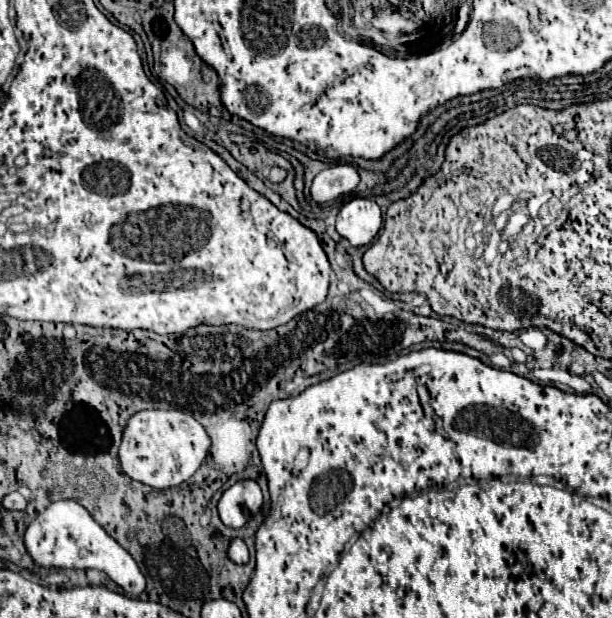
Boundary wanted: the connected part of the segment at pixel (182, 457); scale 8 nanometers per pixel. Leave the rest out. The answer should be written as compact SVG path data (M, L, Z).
M143 410L127 422L119 460L129 478L151 488L171 488L195 474L209 452L209 444L205 428L191 414L179 410Z

